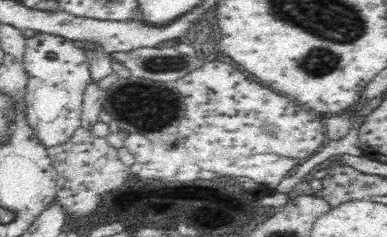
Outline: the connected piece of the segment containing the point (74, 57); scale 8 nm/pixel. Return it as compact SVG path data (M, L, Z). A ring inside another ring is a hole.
M37 33L26 39L24 68L29 78L25 114L35 136L44 146L49 146L48 149L69 141L81 126L83 94L92 81L87 53L81 44L59 36Z

